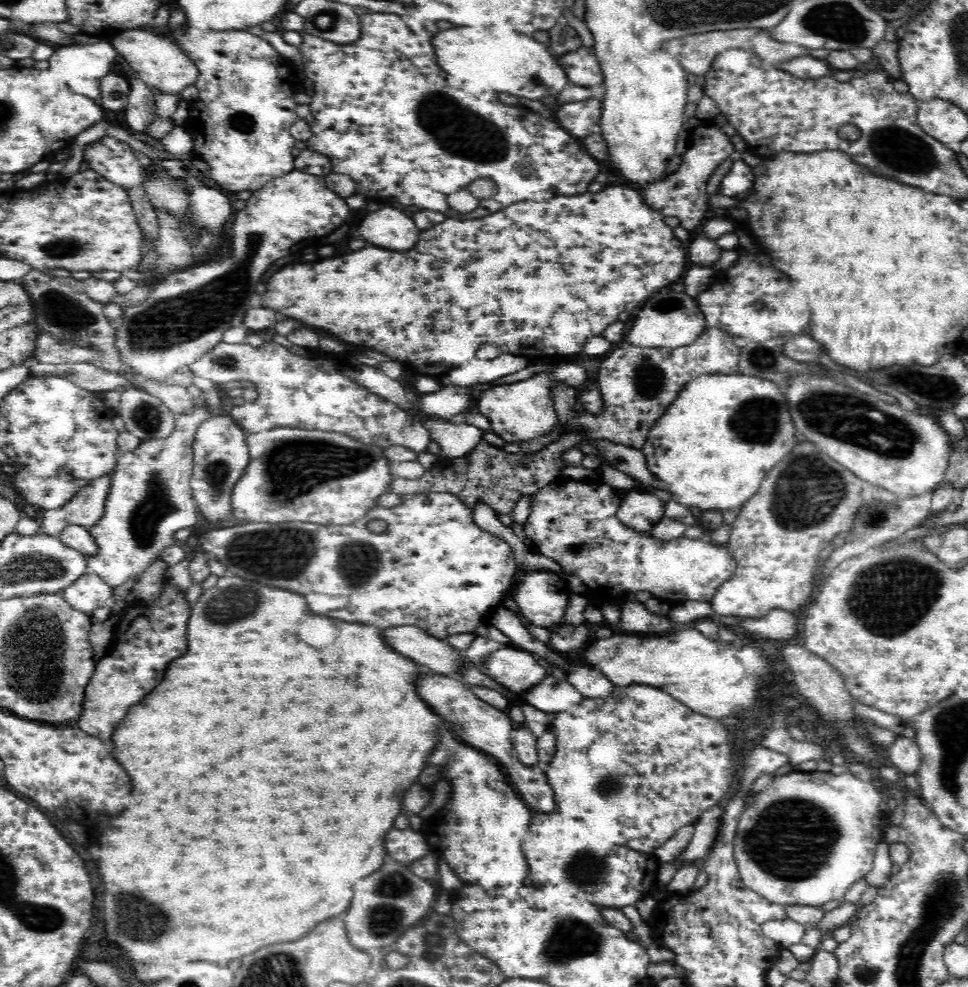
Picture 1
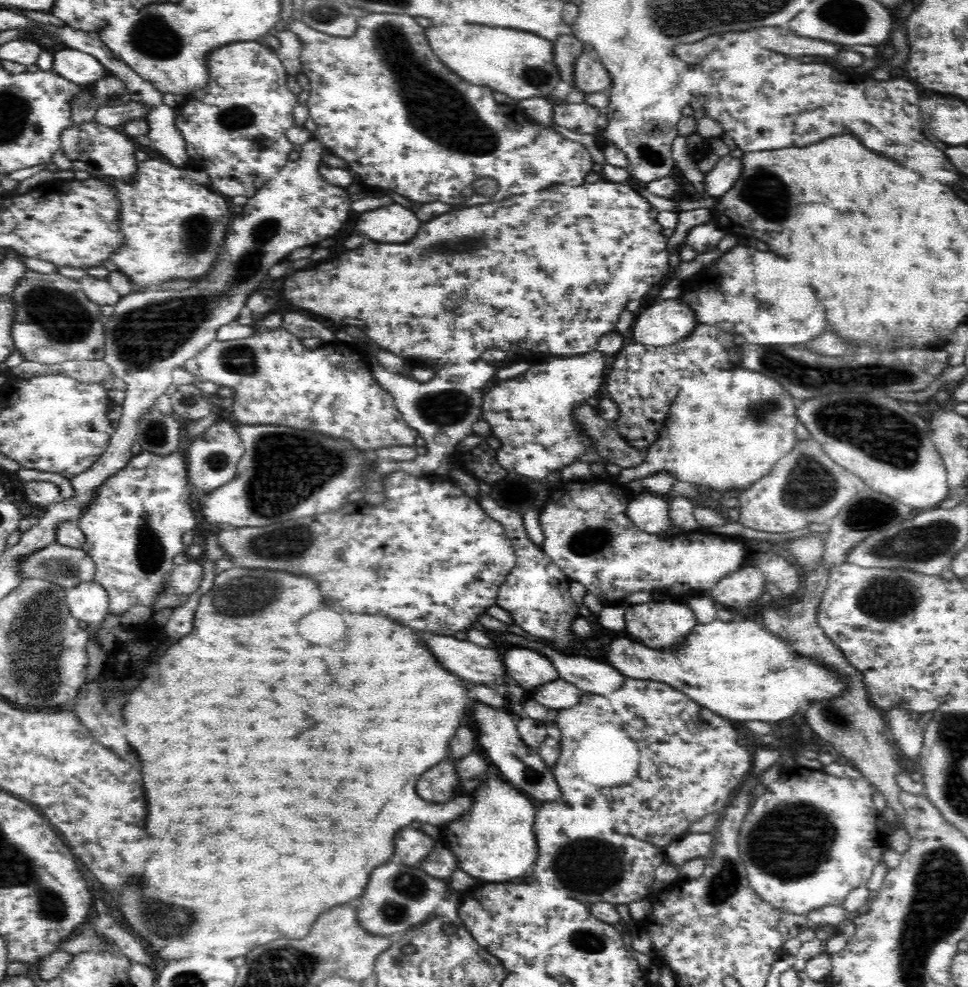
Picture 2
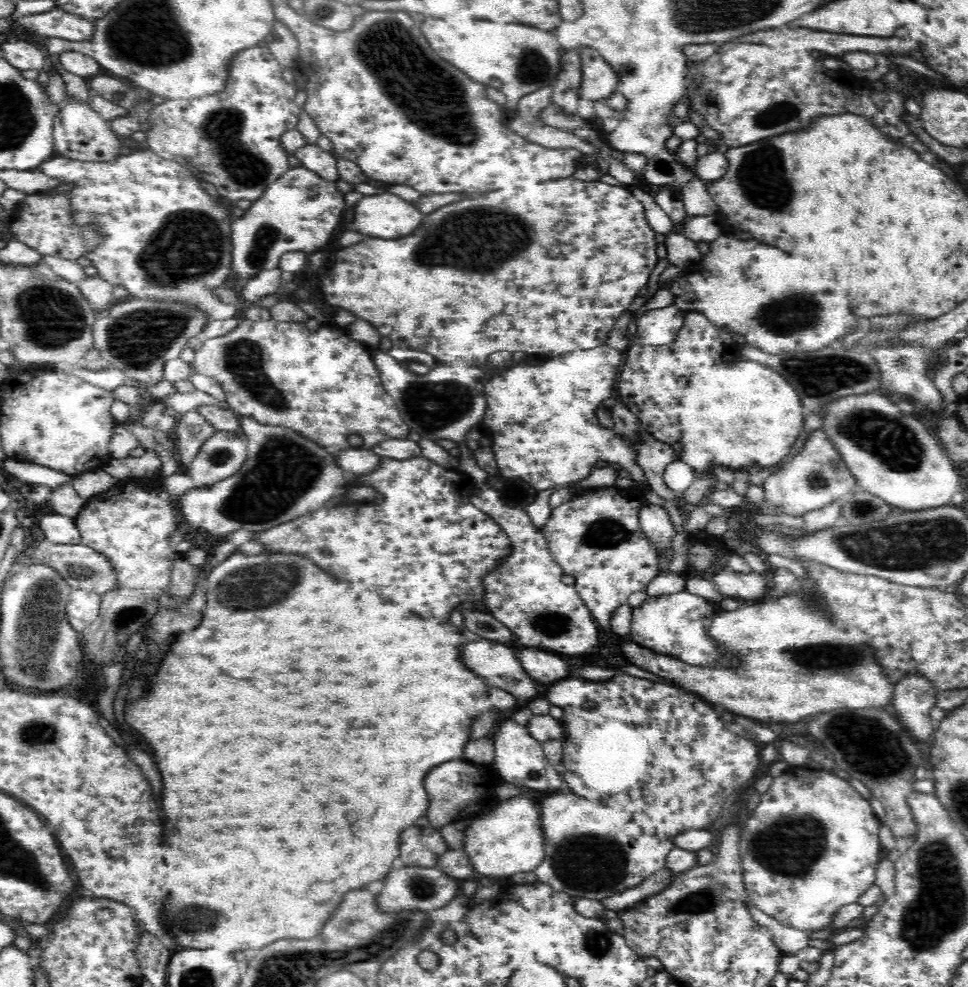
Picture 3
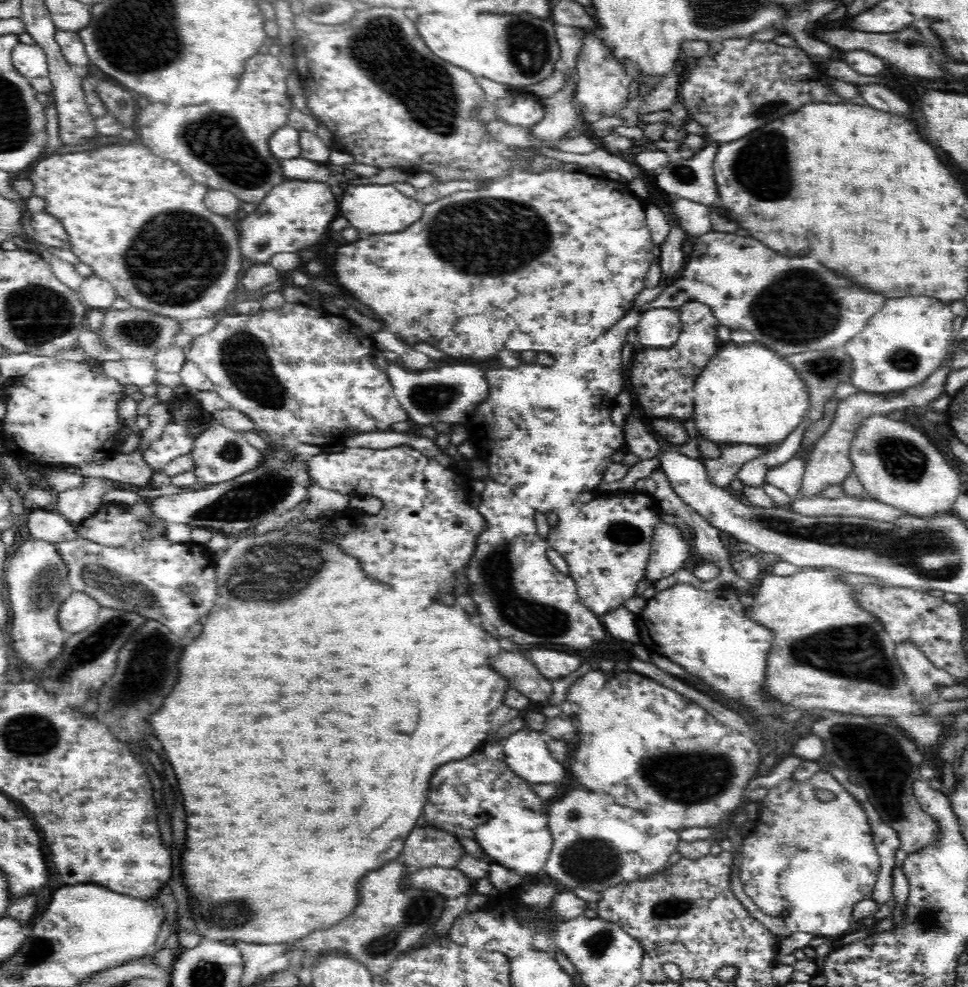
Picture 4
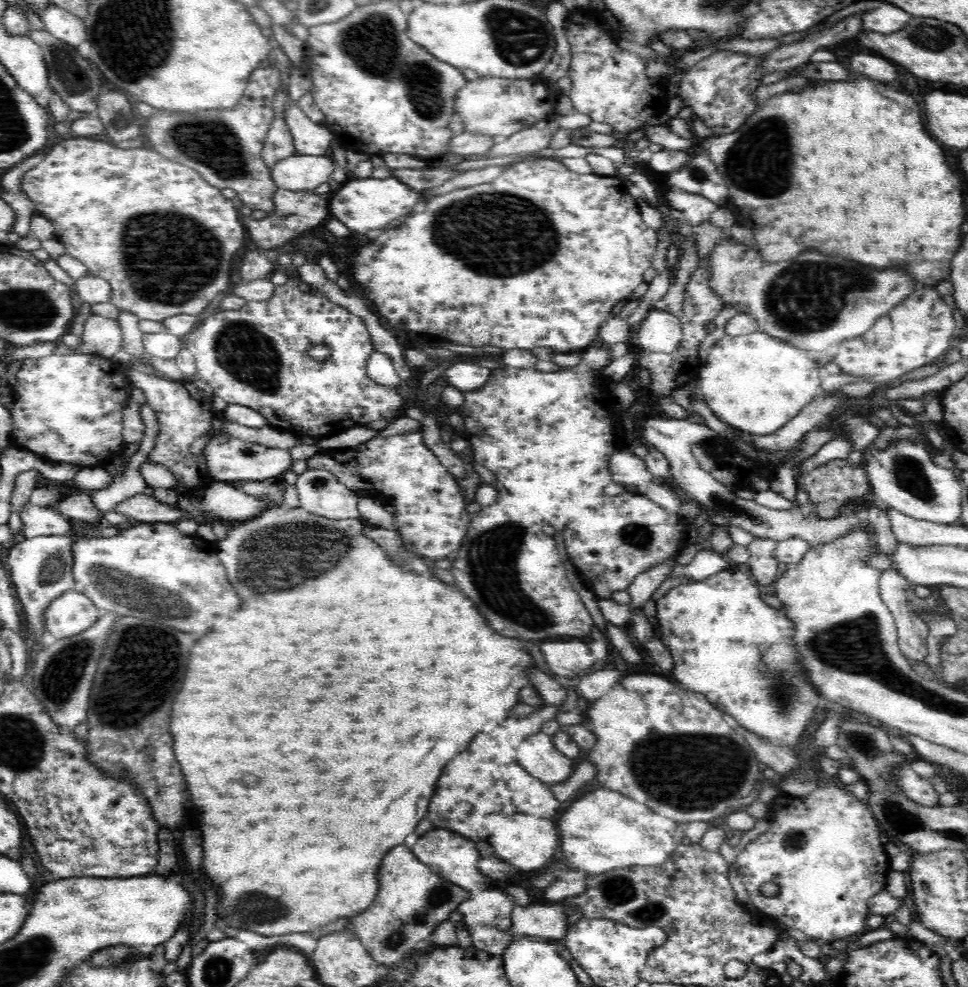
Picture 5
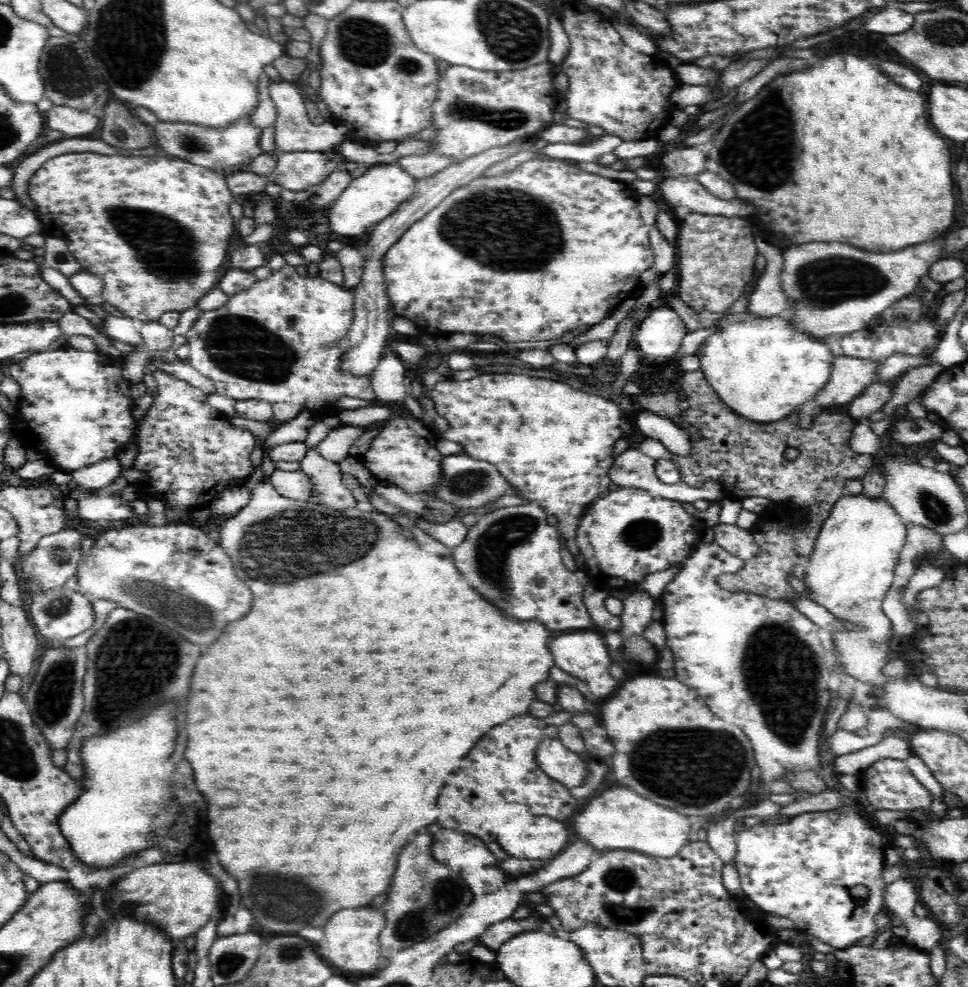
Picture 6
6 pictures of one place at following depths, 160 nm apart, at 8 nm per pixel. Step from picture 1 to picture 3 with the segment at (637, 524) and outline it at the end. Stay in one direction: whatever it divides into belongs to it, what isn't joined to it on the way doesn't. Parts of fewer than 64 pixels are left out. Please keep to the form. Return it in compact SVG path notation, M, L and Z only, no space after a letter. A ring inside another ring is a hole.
M646 502L638 512L644 534L653 542L662 556L668 554L676 528L666 508Z

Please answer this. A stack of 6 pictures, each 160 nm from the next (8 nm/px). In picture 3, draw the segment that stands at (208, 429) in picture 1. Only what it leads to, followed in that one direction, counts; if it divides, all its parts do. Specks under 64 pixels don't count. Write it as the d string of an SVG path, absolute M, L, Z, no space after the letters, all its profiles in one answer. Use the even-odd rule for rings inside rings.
M217 431L205 440L187 468L196 487L207 487L234 476L244 466L246 439L237 432Z

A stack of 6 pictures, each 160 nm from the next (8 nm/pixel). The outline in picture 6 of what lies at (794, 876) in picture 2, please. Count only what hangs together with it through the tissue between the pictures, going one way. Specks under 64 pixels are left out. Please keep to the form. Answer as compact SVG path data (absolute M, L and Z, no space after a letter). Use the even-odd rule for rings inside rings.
M858 808L802 813L794 815L792 820L786 819L782 824L760 821L736 834L736 846L734 863L739 872L743 896L755 902L766 914L790 919L802 935L815 936L835 949L854 946L861 938L876 934L878 925L874 920L884 910L884 890L888 885L882 879L884 844L882 836L868 826ZM858 884L869 890L865 905L856 905L850 893L850 888Z

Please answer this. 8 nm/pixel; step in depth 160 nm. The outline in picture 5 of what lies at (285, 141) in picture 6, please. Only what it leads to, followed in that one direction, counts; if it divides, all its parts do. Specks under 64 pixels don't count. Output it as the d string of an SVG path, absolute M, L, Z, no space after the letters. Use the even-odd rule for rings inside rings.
M296 102L286 105L283 119L293 138L297 154L326 156L333 134L330 133L330 129L326 129L325 124L311 121Z

